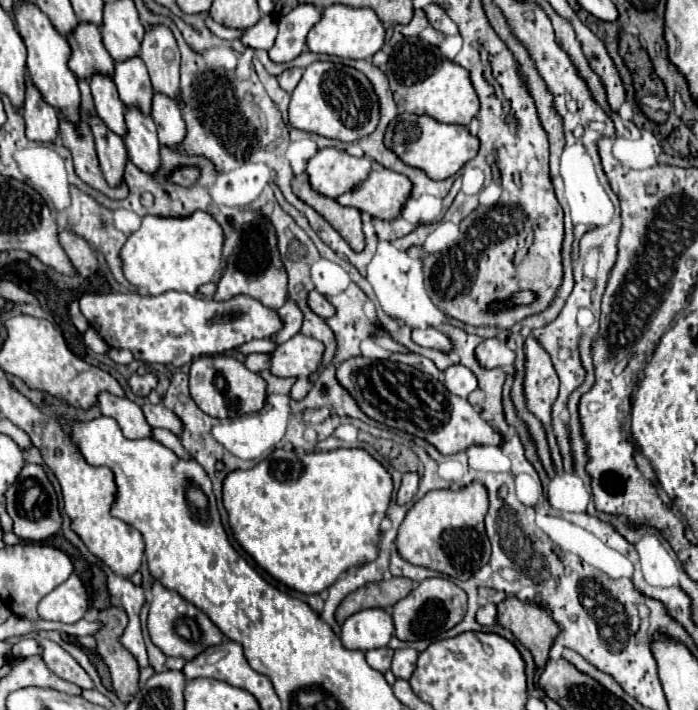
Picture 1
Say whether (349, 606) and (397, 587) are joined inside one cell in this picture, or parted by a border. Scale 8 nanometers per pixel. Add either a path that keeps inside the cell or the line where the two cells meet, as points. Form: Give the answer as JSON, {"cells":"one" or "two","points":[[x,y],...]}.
{"cells":"one","points":[[373,603]]}

